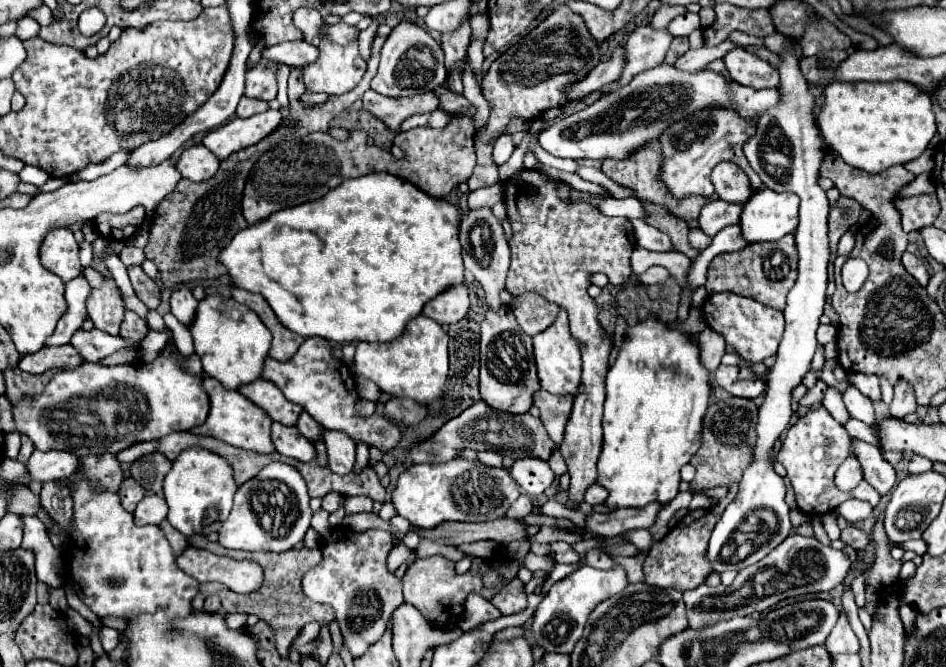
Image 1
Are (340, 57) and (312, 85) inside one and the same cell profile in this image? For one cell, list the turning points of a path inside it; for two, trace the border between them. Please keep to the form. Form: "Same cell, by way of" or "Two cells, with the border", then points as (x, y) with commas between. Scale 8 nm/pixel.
Same cell, by way of (326, 74)

